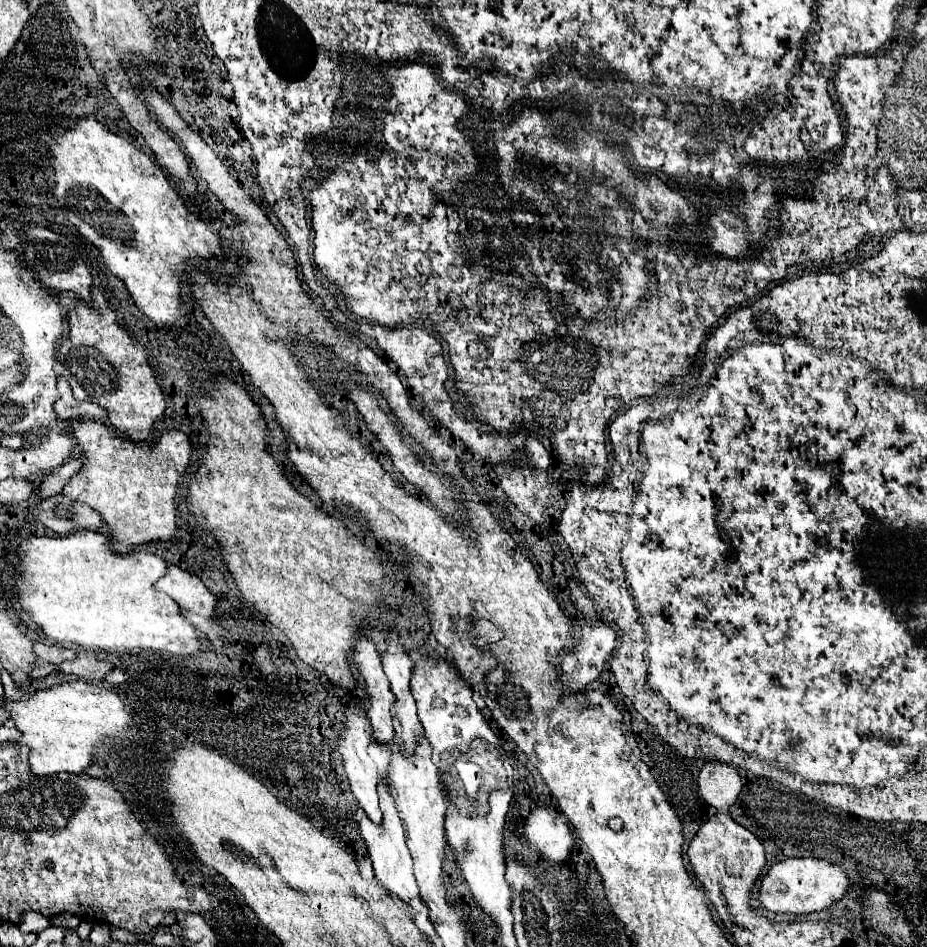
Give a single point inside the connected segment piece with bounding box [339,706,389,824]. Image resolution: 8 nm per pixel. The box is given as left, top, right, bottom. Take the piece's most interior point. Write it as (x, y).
(366, 760)

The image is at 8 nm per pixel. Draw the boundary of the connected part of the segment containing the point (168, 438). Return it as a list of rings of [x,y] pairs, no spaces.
[[[71,420],[69,426],[71,426],[71,434],[73,434],[75,442],[81,448],[83,466],[65,484],[63,494],[71,500],[83,502],[85,506],[89,506],[97,514],[101,514],[101,518],[105,520],[105,524],[109,528],[109,538],[111,538],[113,546],[135,548],[143,542],[173,538],[177,532],[175,492],[177,492],[177,480],[183,476],[183,472],[189,464],[189,458],[191,458],[189,438],[179,430],[167,430],[157,440],[145,444],[145,442],[133,442],[95,420]]]

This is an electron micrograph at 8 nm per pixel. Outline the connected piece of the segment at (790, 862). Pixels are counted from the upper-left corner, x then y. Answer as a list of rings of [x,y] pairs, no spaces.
[[[783,858],[763,876],[759,906],[775,914],[809,914],[839,902],[847,890],[849,878],[843,868],[817,858]]]

